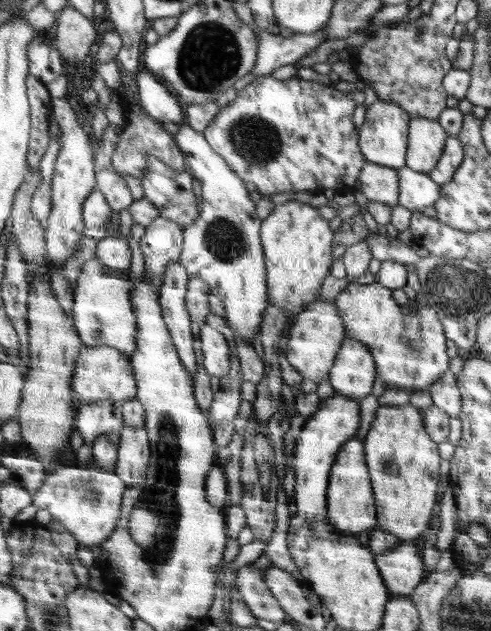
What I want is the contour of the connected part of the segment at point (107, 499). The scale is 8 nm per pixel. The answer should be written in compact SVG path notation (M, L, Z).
M78 464L63 466L47 474L34 495L34 505L49 512L53 520L58 520L76 538L79 545L91 548L110 538L115 530L126 487L113 471Z

